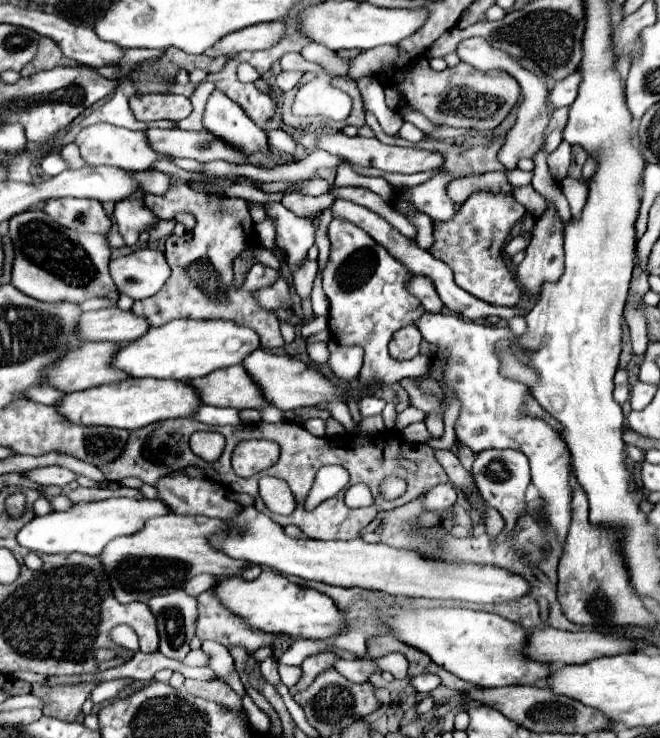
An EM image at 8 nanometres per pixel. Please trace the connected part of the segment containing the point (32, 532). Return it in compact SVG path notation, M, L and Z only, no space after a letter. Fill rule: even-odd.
M109 498L101 502L81 502L73 504L65 512L49 512L45 516L35 516L27 522L19 534L17 542L33 552L41 554L69 554L81 552L95 556L105 548L105 544L117 536L135 534L143 528L149 516L167 514L167 506L161 500L133 500L133 498Z

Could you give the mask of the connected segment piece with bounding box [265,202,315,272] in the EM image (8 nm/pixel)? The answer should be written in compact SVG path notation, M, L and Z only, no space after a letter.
M267 202L265 212L276 220L276 245L285 256L285 264L291 272L299 268L309 248L315 244L315 232L309 218L299 218L287 210L281 202Z

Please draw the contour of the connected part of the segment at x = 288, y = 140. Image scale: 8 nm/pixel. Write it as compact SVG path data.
M273 132L273 134L269 136L269 142L271 142L275 148L279 148L279 150L283 150L283 152L289 152L289 154L295 154L295 150L297 150L295 140L293 140L291 136L287 136L285 132Z

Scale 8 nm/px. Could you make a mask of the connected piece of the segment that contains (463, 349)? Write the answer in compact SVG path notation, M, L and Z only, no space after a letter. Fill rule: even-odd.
M425 312L425 314L421 316L417 328L419 328L419 332L423 334L423 340L427 340L429 344L437 346L437 360L435 360L435 362L443 366L443 378L441 378L443 386L441 386L441 388L443 388L445 408L447 408L453 400L459 400L459 404L461 404L459 418L457 418L457 422L455 422L455 436L457 436L457 440L459 440L461 444L469 446L475 454L477 454L477 452L483 452L483 450L489 450L489 448L497 448L497 450L505 450L505 448L521 450L521 452L529 458L529 462L531 462L531 482L535 484L535 488L537 488L537 492L539 492L539 498L543 500L543 520L555 530L557 542L565 544L567 532L569 532L569 526L571 526L571 500L573 500L573 488L571 488L571 474L573 474L573 470L571 470L571 454L569 454L567 444L565 444L563 438L559 436L559 432L555 432L547 422L543 422L541 418L535 418L535 416L525 416L525 396L529 396L529 388L525 388L525 384L517 384L517 380L509 380L507 376L501 376L501 356L499 356L499 352L497 352L497 342L501 342L501 340L517 340L517 336L511 332L509 326L483 326L483 324L477 324L477 322L467 322L467 320L463 320L463 318L455 316L455 314L429 314L429 312Z

